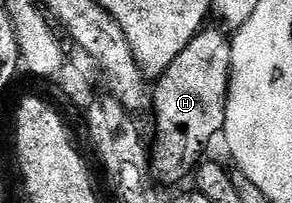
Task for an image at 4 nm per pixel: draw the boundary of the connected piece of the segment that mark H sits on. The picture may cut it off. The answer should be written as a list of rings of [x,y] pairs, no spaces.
[[[203,28],[193,37],[191,44],[171,60],[171,68],[167,68],[152,87],[151,110],[157,113],[157,135],[153,142],[151,138],[151,170],[154,175],[162,173],[167,178],[185,178],[189,174],[190,177],[202,161],[201,153],[212,144],[216,134],[218,137],[224,131],[229,77],[233,71],[233,43],[224,29],[209,29]]]

